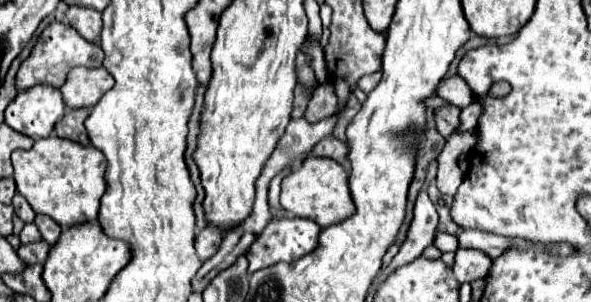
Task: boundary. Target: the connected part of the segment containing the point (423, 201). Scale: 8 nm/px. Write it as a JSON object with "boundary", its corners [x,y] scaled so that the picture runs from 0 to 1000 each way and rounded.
{"boundary":[[[712,629],[709,656],[706,656],[706,669],[702,669],[702,715],[699,715],[692,775],[689,775],[689,795],[679,808],[679,828],[675,828],[675,841],[665,854],[665,874],[658,874],[655,887],[648,887],[645,927],[648,927],[665,887],[672,887],[672,881],[679,881],[679,874],[689,874],[689,868],[699,868],[702,854],[709,854],[709,848],[716,841],[716,828],[733,808],[739,748],[743,748],[739,695],[736,695],[733,669],[726,662],[723,636]]]}

